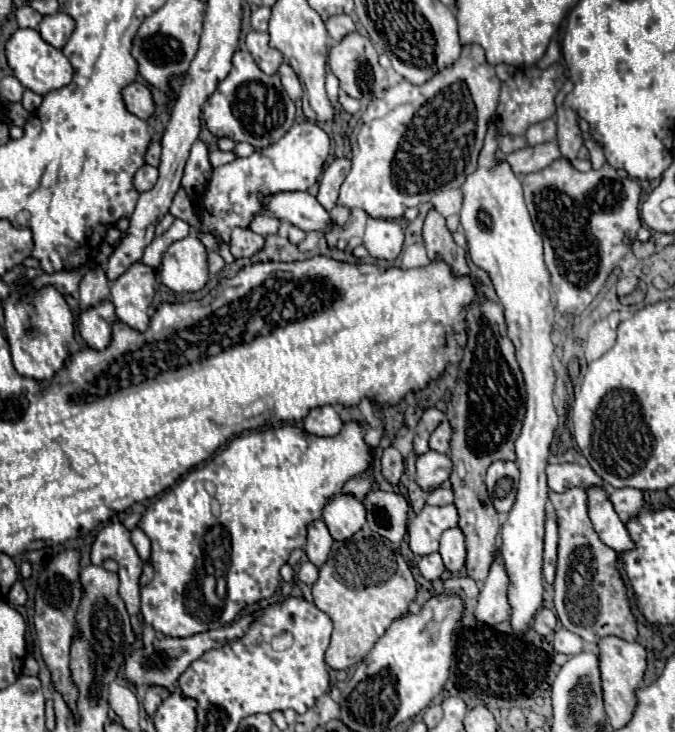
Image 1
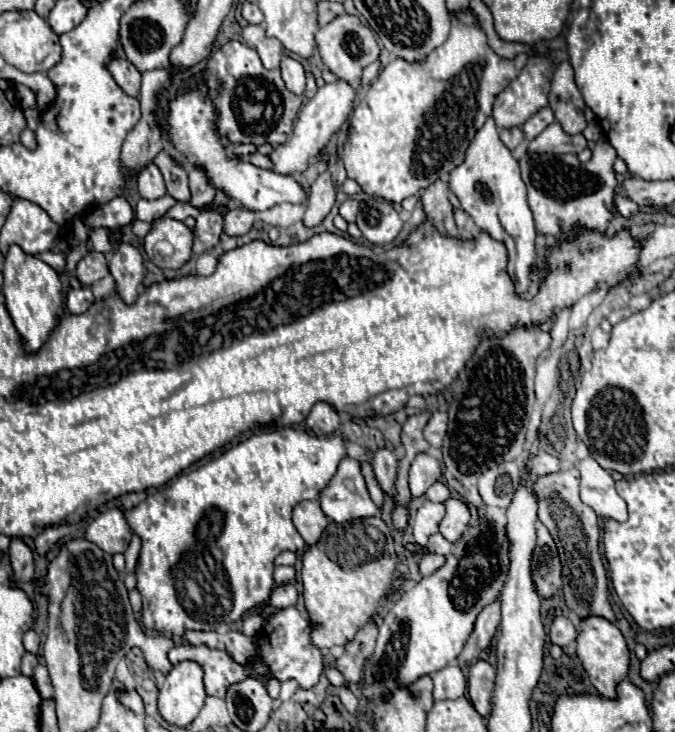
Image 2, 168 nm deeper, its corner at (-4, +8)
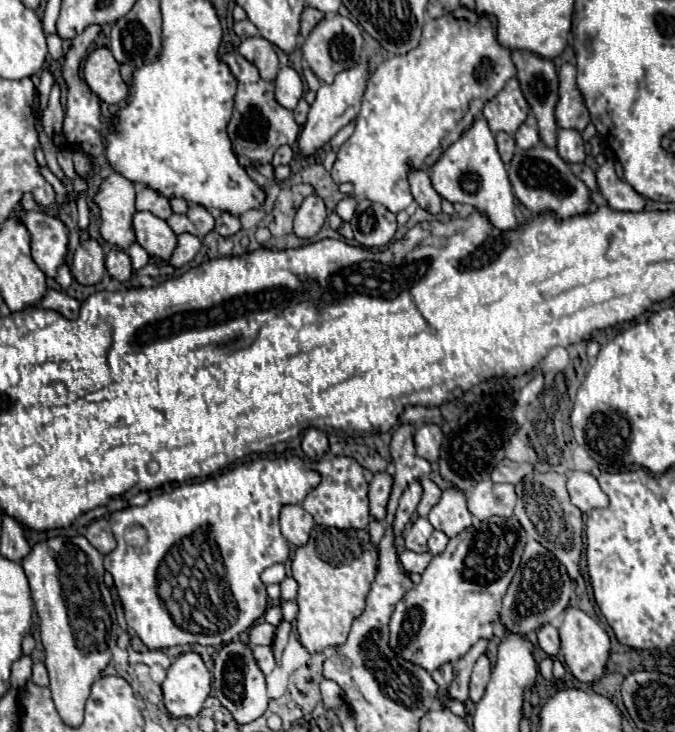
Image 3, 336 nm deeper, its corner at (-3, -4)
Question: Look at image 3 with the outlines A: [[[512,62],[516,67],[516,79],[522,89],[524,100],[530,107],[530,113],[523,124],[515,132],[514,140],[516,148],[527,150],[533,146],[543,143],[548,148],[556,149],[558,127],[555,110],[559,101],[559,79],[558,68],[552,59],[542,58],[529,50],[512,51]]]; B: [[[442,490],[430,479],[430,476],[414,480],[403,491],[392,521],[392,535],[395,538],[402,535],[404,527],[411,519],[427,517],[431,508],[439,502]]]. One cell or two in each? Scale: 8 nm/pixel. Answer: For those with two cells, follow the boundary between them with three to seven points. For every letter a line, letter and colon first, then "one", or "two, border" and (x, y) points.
A: two, border (530, 112), (536, 120), (540, 142)
B: two, border (418, 480), (420, 494), (415, 508), (416, 515)

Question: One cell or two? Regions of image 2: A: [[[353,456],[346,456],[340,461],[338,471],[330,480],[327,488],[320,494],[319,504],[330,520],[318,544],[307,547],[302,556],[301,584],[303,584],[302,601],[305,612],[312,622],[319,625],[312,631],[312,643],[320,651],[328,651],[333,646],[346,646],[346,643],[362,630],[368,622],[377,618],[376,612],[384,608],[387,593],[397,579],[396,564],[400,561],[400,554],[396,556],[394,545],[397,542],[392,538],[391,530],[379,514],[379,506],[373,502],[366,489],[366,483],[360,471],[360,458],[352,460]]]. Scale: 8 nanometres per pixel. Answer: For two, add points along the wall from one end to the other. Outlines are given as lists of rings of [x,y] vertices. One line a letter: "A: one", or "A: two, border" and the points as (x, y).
A: two, border (377, 516), (356, 518), (341, 523), (330, 520)

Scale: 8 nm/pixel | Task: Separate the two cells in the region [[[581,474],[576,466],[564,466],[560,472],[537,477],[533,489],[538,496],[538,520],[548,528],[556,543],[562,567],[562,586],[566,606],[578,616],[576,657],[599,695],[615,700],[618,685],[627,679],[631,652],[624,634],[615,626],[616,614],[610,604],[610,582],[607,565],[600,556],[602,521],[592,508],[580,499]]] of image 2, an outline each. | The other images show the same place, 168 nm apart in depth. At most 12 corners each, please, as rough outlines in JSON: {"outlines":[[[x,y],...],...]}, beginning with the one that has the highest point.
{"outlines":[[[576,466],[537,477],[566,606],[616,622],[602,521]],[[578,621],[575,653],[600,696],[615,700],[632,654],[614,623]]]}

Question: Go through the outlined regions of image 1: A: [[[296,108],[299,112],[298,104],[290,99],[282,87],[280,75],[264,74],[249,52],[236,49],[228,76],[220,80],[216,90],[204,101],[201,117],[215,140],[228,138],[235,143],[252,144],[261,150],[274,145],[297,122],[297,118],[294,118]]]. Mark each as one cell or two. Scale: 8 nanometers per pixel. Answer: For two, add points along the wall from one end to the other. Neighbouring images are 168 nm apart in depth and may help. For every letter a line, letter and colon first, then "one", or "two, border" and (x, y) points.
A: one

